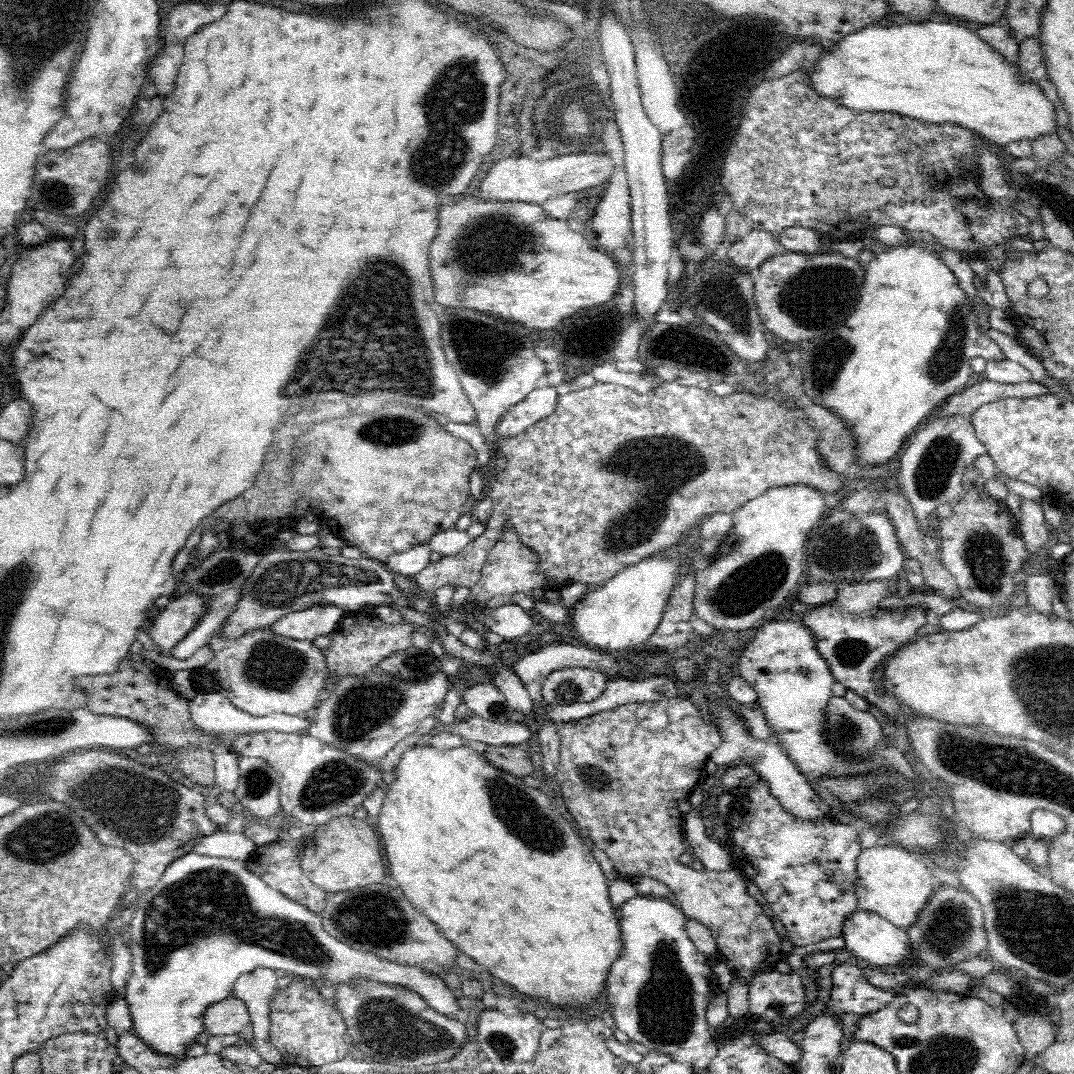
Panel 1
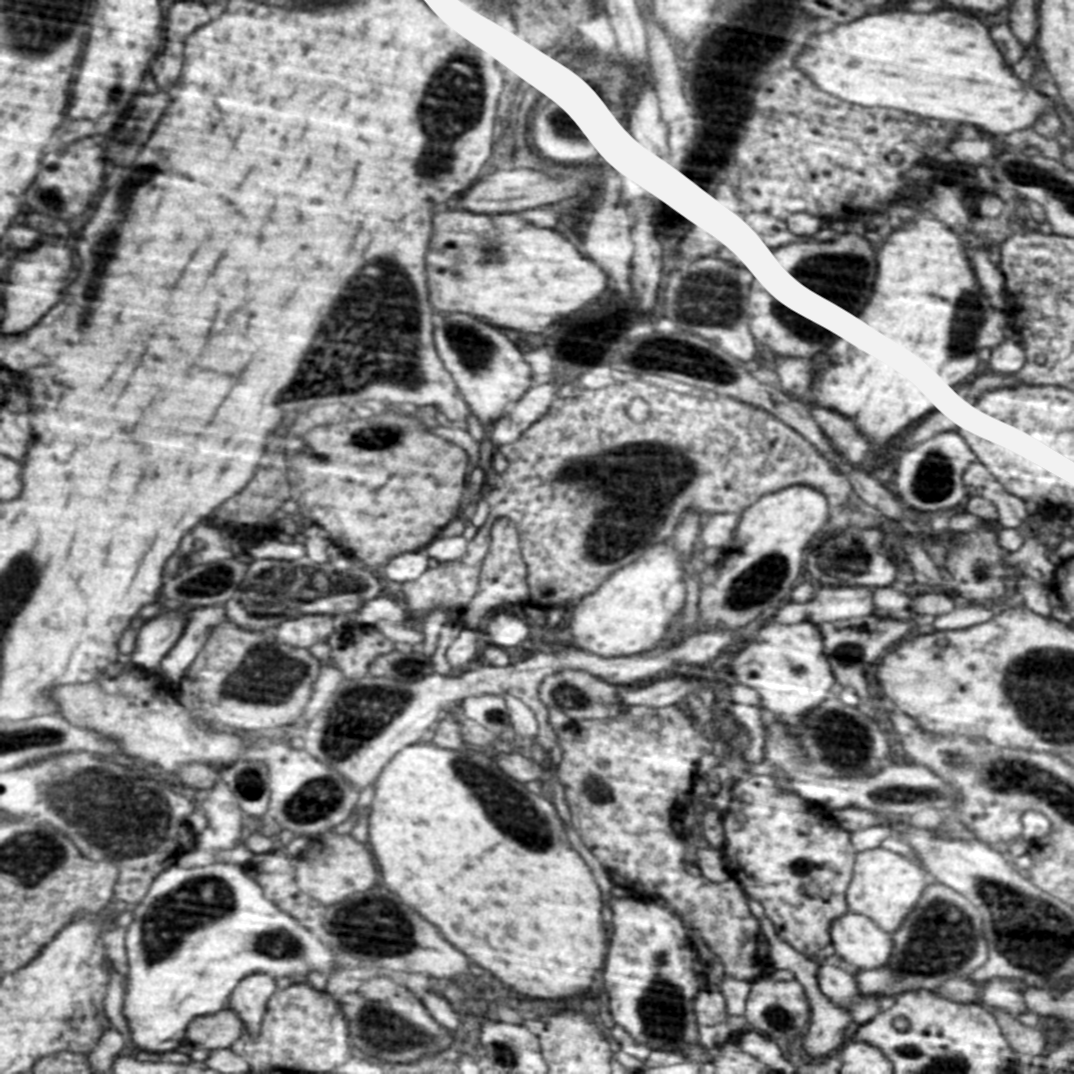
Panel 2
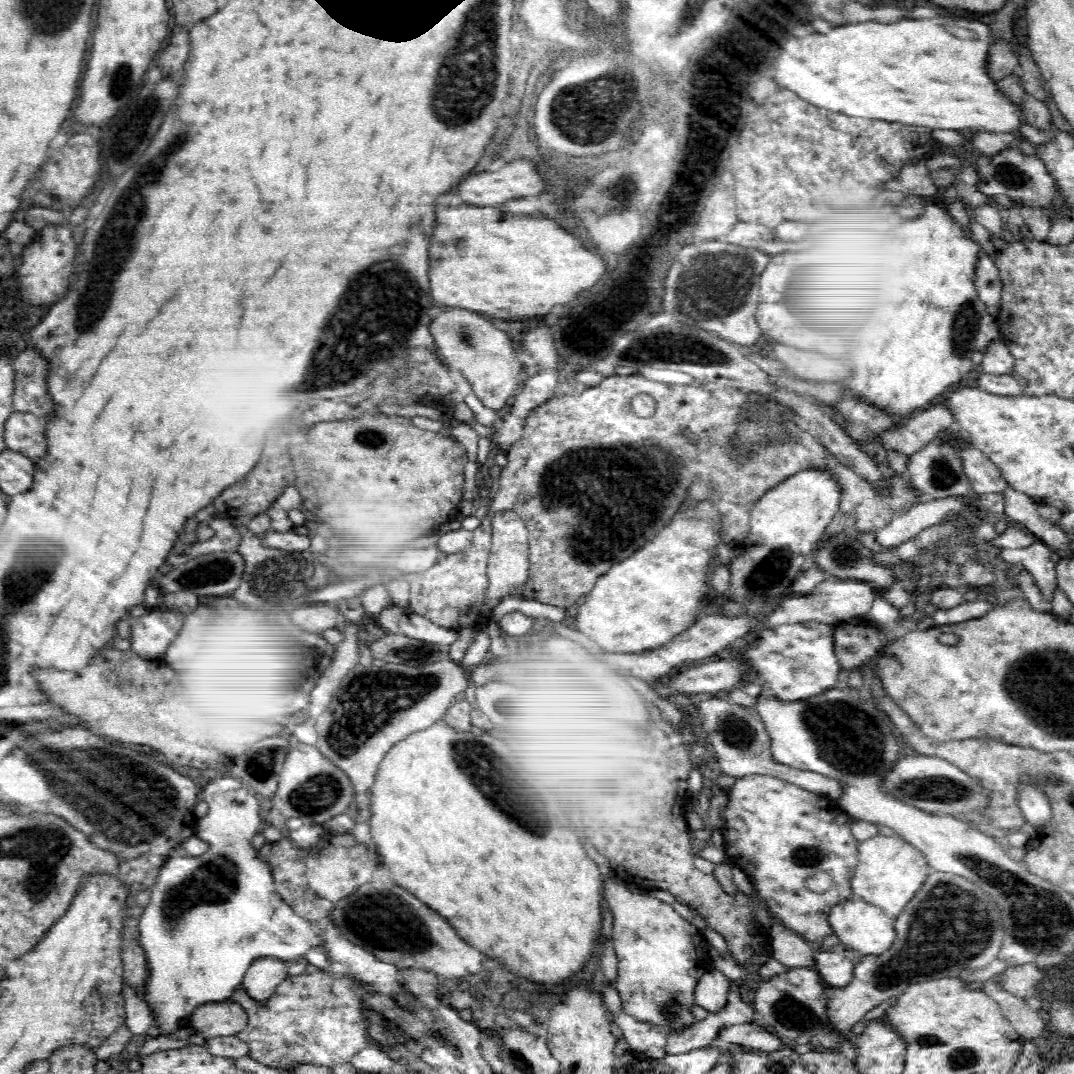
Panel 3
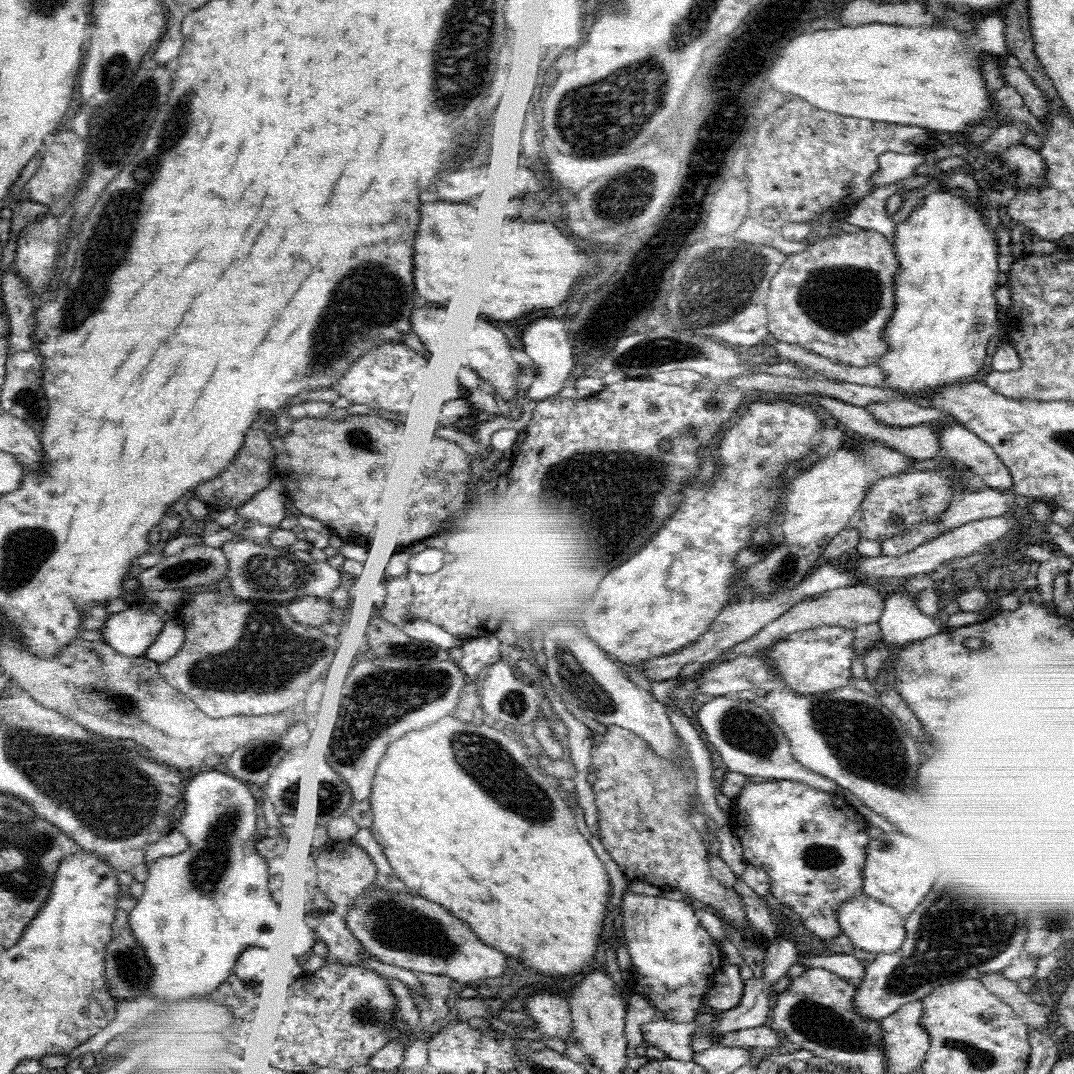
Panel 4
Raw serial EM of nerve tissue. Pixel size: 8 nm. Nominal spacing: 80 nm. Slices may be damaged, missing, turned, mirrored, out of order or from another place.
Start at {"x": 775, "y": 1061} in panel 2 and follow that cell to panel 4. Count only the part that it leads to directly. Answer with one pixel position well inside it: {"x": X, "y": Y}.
{"x": 758, "y": 1037}

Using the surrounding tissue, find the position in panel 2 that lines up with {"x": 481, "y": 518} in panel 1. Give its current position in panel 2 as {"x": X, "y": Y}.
{"x": 477, "y": 524}

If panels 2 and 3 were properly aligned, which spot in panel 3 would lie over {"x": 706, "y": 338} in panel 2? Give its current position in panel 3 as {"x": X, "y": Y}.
{"x": 713, "y": 329}

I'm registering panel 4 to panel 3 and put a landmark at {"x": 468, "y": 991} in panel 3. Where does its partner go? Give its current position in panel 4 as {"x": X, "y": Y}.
{"x": 478, "y": 994}

